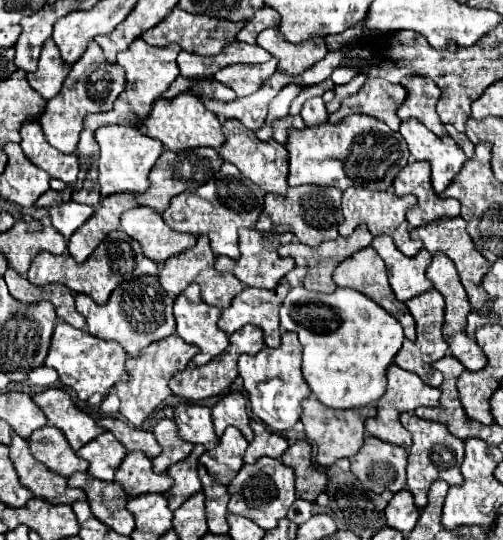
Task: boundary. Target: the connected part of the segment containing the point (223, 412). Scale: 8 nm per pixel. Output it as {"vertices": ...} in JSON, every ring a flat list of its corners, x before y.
{"vertices":[[228,392,226,396,222,396,220,402,212,408,212,422,218,436,222,436,228,426,236,426,248,442,254,438,254,432,248,424,246,398,242,392]]}

